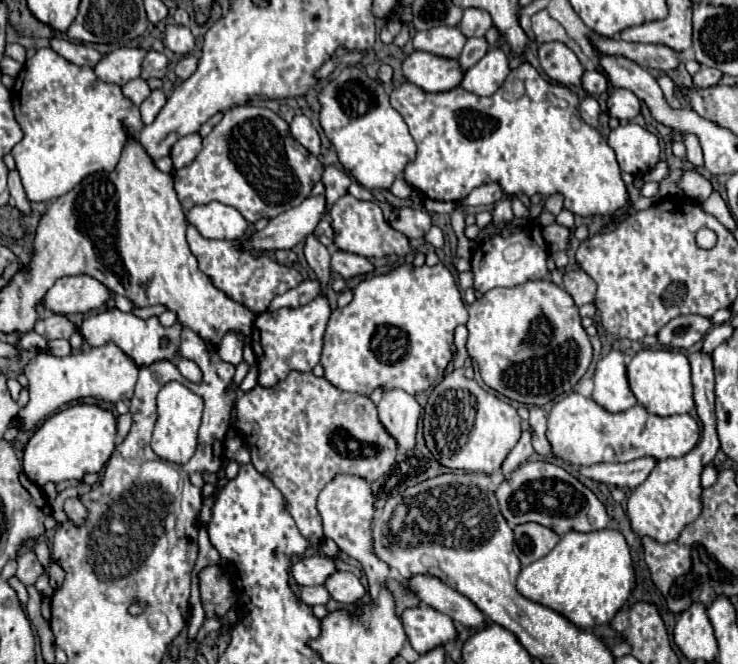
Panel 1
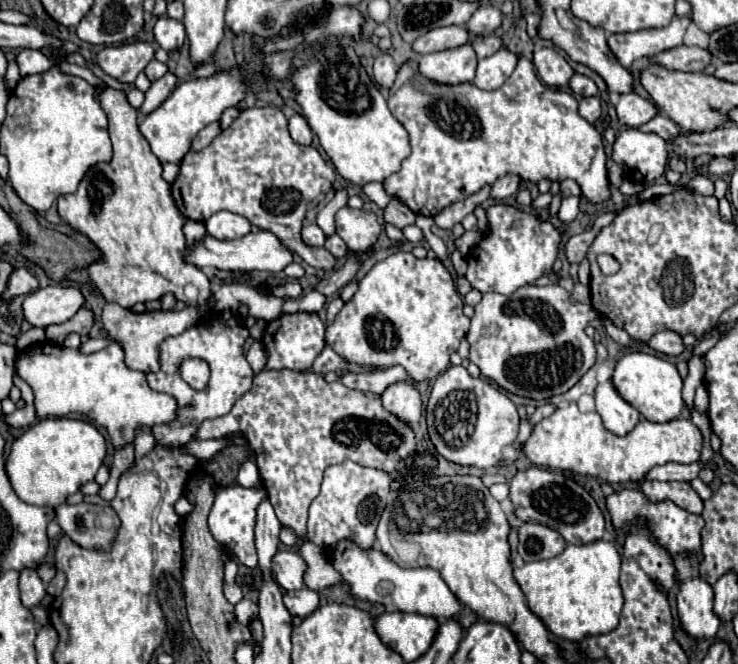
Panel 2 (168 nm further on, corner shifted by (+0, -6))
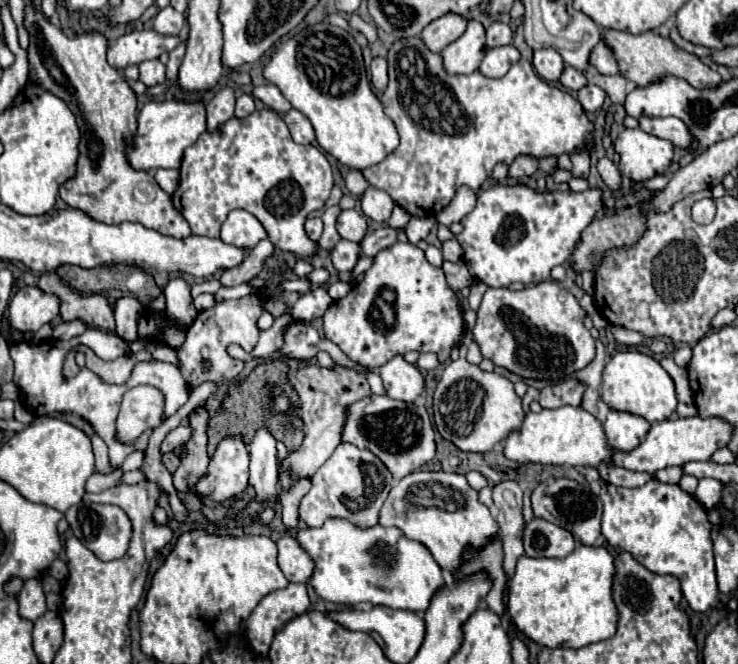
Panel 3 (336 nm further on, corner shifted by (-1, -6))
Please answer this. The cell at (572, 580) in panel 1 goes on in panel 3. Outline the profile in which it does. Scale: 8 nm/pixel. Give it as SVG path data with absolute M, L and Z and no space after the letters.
M578 544L566 558L522 556L510 580L508 610L516 628L536 644L546 648L582 648L616 634L618 608L612 600L614 576L614 556L606 546Z

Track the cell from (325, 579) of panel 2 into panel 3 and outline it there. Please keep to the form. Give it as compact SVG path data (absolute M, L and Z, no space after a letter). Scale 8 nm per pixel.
M282 536L278 538L276 544L278 544L278 566L282 568L284 576L290 582L308 584L316 568L316 564L312 564L312 556L308 556L308 552L304 552L304 548L300 548L300 544L296 544L296 538L292 536Z

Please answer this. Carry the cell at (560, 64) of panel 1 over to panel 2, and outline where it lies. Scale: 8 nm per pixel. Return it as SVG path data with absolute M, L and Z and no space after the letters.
M535 48L533 64L539 78L549 86L567 86L567 80L573 76L573 68L555 48Z

